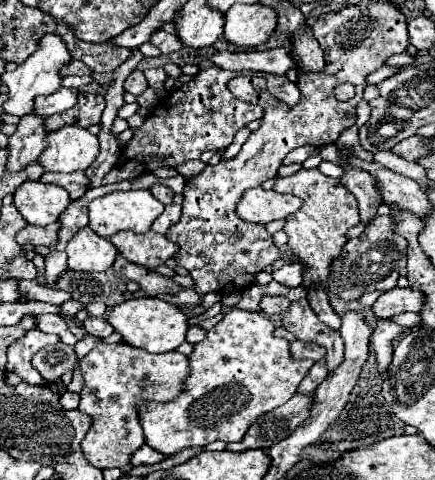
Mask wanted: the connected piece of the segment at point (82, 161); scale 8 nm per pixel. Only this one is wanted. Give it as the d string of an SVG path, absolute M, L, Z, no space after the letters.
M63 127L47 135L47 149L39 155L45 171L73 173L87 169L99 155L97 135L83 127Z

